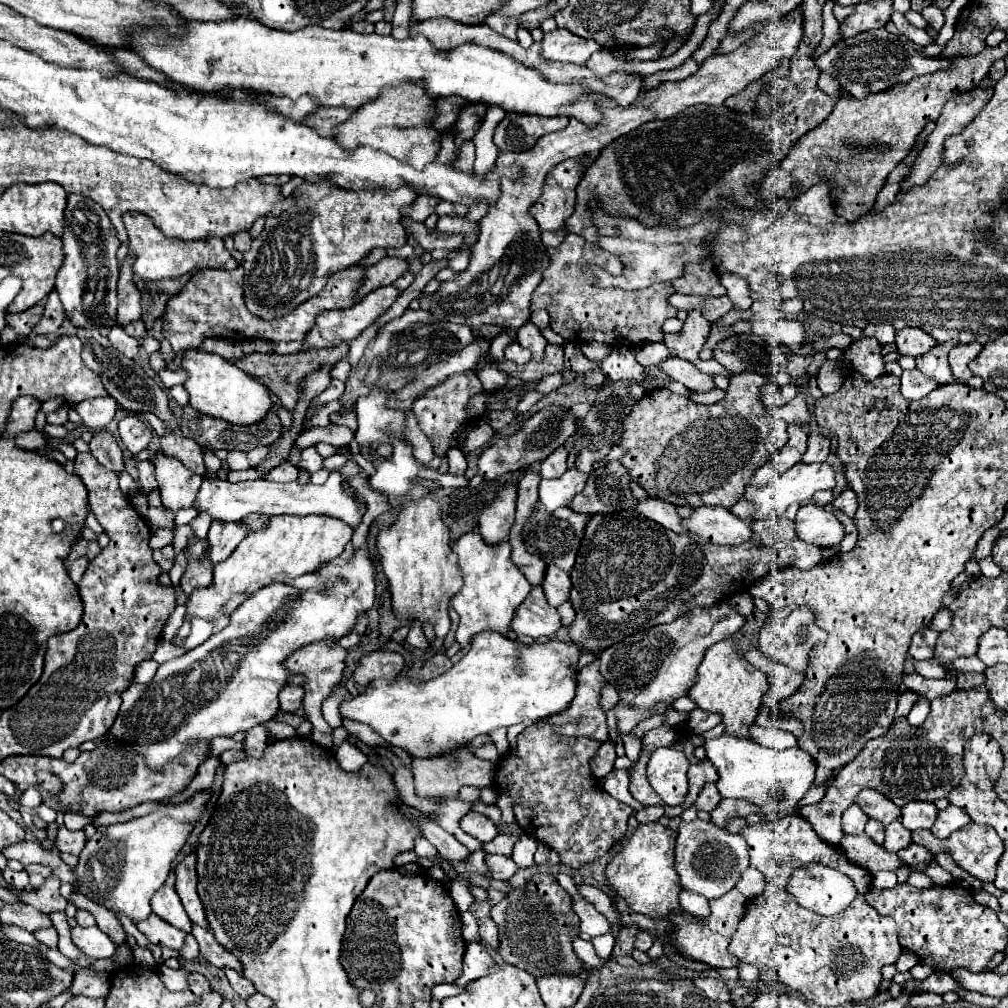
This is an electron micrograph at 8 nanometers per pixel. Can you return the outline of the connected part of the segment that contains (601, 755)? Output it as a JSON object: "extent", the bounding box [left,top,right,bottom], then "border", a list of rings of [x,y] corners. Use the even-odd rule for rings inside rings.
{"extent":[590,741,616,779],"border":[[[604,741],[602,747],[596,751],[596,755],[590,759],[590,771],[596,779],[606,777],[612,771],[616,759],[616,751],[614,751],[614,741]]]}

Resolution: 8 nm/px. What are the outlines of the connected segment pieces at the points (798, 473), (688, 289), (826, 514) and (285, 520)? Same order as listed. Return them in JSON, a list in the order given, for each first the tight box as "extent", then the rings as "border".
[{"extent":[744,463,836,519],"border":[[[798,463],[794,465],[792,469],[788,469],[788,473],[782,473],[778,477],[774,477],[770,483],[766,483],[764,487],[756,487],[752,483],[746,485],[746,493],[744,493],[744,499],[750,501],[754,505],[754,513],[752,513],[752,519],[768,519],[772,515],[778,515],[778,517],[784,517],[786,509],[792,505],[792,503],[798,503],[798,505],[804,505],[806,501],[812,499],[812,495],[820,489],[834,489],[836,481],[834,481],[834,467],[830,467],[828,463],[812,463],[812,465],[804,465],[804,463]]]},{"extent":[672,259,726,297],"border":[[[704,259],[700,263],[686,263],[684,275],[672,281],[674,289],[678,293],[694,293],[700,297],[726,295],[726,289],[720,283],[720,276],[712,267],[714,265],[710,259]]]},{"extent":[796,503,844,547],"border":[[[812,503],[800,507],[796,531],[800,539],[818,547],[832,547],[844,539],[844,525],[830,511]]]},{"extent":[186,515,354,621],"border":[[[278,515],[272,517],[266,529],[248,533],[240,545],[232,551],[232,555],[214,565],[214,581],[206,589],[198,589],[190,595],[186,607],[186,621],[194,617],[214,621],[224,617],[224,605],[234,593],[248,593],[258,591],[274,581],[276,575],[286,575],[290,579],[300,577],[304,573],[314,573],[324,561],[338,557],[344,551],[344,545],[350,541],[354,529],[348,529],[344,521],[336,521],[324,515]]]}]

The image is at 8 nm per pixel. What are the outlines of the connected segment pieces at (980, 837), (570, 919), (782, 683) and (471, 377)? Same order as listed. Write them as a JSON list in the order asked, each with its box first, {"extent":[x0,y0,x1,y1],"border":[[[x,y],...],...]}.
[{"extent":[912,821,1004,881],"border":[[[974,821],[968,823],[964,829],[952,833],[952,837],[948,841],[938,841],[932,831],[916,831],[912,833],[912,841],[918,845],[928,847],[934,855],[940,851],[948,851],[954,857],[954,863],[958,867],[962,867],[964,871],[968,871],[970,875],[974,875],[980,881],[992,881],[994,873],[996,873],[996,863],[1000,861],[1002,853],[1004,853],[1004,841],[1000,839],[1000,835],[996,833],[996,829],[992,829],[990,825],[976,825]]]},{"extent":[490,875,584,979],"border":[[[536,875],[522,889],[514,889],[490,911],[500,929],[500,955],[536,979],[544,973],[582,973],[584,963],[572,949],[572,937],[578,935],[578,917],[572,911],[570,895],[552,875]]]},{"extent":[744,649,804,709],"border":[[[758,649],[746,651],[744,657],[750,665],[754,665],[756,669],[760,669],[768,675],[770,689],[764,695],[764,705],[768,705],[770,709],[776,709],[780,705],[780,701],[784,701],[784,697],[790,697],[802,683],[802,677],[804,677],[802,673],[796,673],[796,671],[788,669],[786,665],[776,665],[774,661],[768,661]]]},{"extent":[412,371,482,459],"border":[[[468,371],[468,373],[456,373],[456,375],[450,375],[446,377],[442,383],[438,383],[436,387],[430,387],[426,389],[424,395],[416,397],[414,399],[414,405],[412,405],[412,413],[418,421],[418,427],[426,433],[426,437],[432,441],[434,445],[434,453],[436,457],[444,459],[444,453],[448,451],[450,447],[450,439],[452,435],[466,423],[470,423],[474,417],[468,413],[468,401],[470,397],[482,393],[482,383],[478,381],[476,373]]]}]

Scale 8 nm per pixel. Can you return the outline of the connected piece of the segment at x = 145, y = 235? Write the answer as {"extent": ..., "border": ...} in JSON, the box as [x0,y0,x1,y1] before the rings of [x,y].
{"extent":[122,211,238,281],"border":[[[126,211],[122,215],[126,231],[128,231],[128,249],[134,255],[134,275],[158,281],[158,279],[176,279],[184,273],[190,273],[194,269],[214,267],[214,269],[234,269],[238,263],[224,247],[224,239],[220,237],[206,237],[198,241],[182,241],[182,239],[170,239],[164,237],[164,233],[152,223],[152,219],[140,211]]]}

